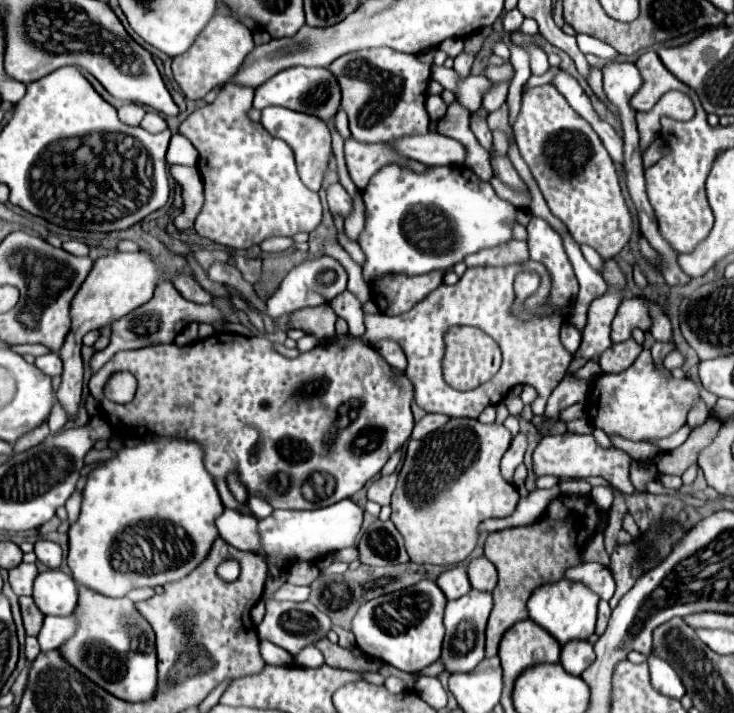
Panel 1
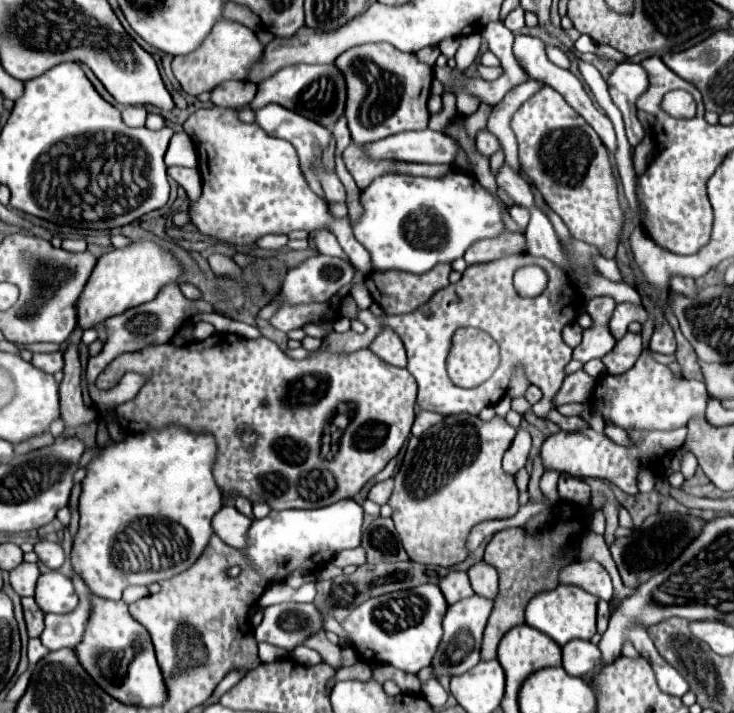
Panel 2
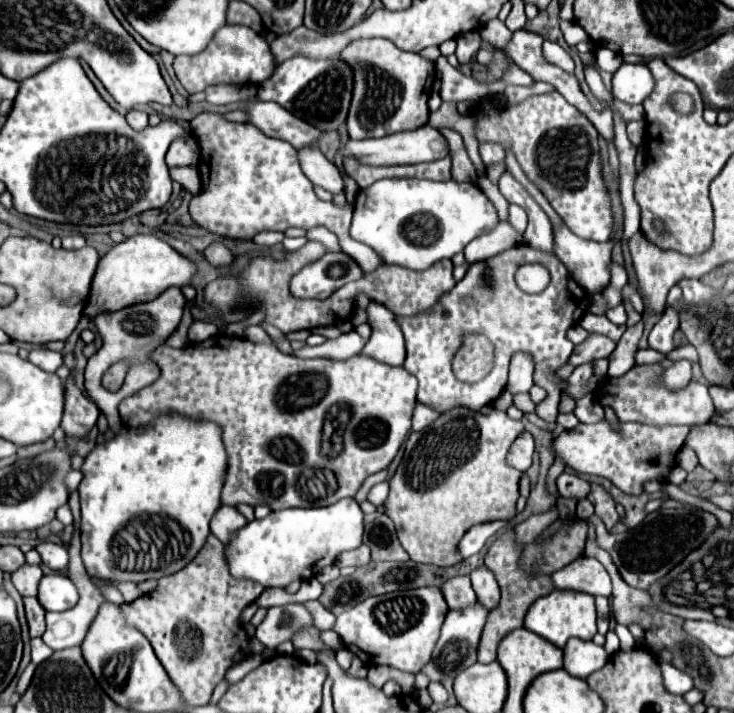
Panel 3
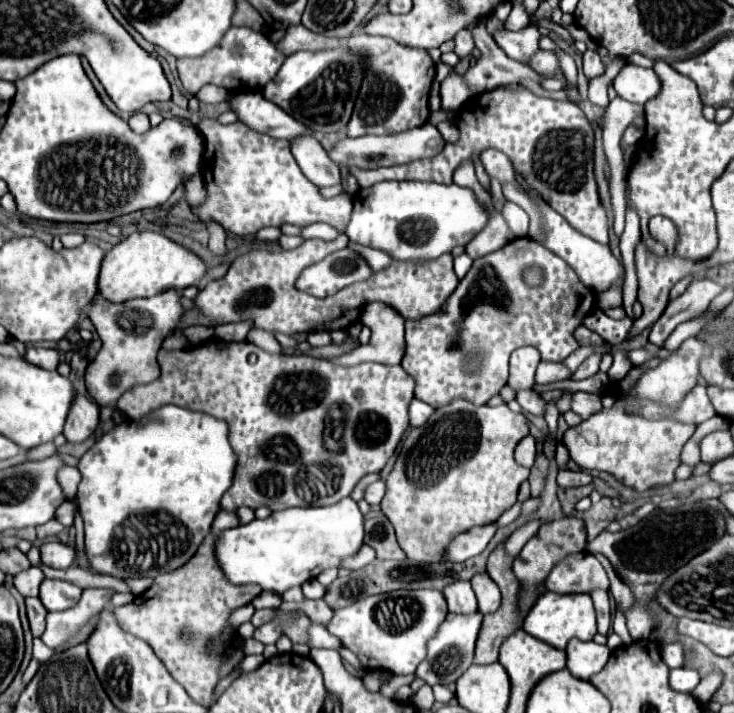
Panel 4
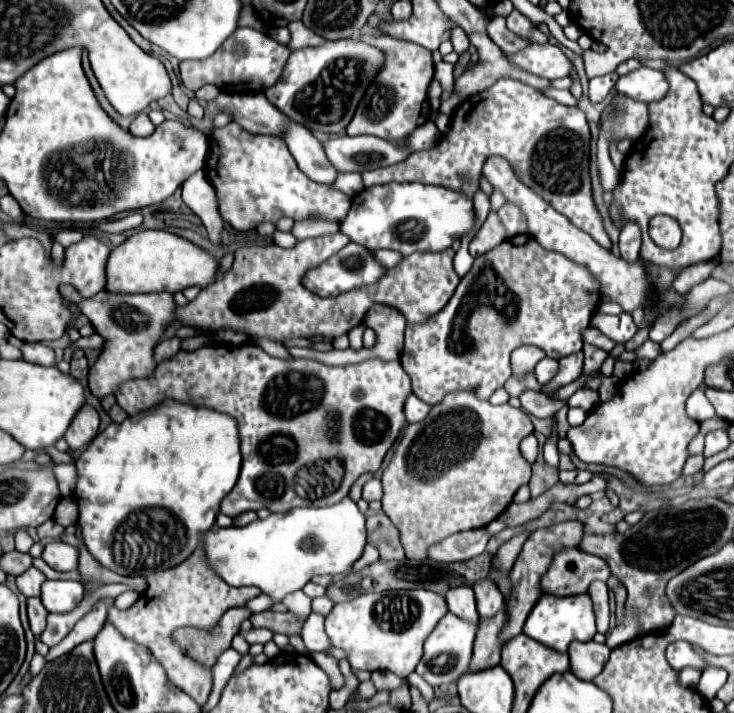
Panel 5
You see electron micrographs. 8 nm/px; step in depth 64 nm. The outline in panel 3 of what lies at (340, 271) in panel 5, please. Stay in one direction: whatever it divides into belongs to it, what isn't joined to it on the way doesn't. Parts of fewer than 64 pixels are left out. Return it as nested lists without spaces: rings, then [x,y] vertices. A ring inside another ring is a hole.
[[[344,252],[324,254],[320,260],[306,264],[292,276],[290,292],[298,298],[324,300],[340,286],[358,278],[362,278],[362,270],[350,256]]]

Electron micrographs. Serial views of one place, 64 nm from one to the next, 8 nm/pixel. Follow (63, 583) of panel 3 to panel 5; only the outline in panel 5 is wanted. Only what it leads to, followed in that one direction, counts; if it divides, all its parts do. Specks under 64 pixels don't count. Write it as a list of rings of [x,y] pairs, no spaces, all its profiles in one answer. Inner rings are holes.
[[[46,580],[42,588],[42,602],[48,612],[70,612],[84,596],[84,586],[72,580]]]

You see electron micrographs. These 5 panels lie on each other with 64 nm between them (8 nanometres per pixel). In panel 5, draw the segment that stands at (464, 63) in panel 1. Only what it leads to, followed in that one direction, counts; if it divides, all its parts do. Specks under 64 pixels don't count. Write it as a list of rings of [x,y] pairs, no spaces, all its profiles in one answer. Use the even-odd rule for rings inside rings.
[[[454,28],[450,40],[452,40],[452,44],[454,44],[454,52],[456,52],[456,54],[466,52],[468,46],[470,46],[470,40],[468,40],[468,36],[466,36],[466,32],[464,32],[462,28]]]

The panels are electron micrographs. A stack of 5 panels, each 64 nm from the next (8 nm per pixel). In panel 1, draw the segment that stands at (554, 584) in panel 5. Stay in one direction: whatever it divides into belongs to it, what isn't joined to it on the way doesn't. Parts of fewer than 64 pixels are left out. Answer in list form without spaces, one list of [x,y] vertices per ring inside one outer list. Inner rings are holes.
[[[584,562],[580,566],[574,566],[566,572],[566,578],[568,580],[574,580],[574,582],[582,582],[586,584],[588,588],[592,588],[602,600],[610,600],[612,594],[614,594],[614,578],[612,578],[612,572],[598,564],[598,562]]]

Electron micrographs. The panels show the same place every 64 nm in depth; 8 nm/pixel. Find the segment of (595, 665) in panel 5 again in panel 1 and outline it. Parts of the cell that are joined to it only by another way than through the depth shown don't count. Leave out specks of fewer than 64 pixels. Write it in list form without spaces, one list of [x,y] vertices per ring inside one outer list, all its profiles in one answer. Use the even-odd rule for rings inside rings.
[[[570,640],[568,644],[562,646],[562,654],[560,654],[560,662],[564,670],[574,676],[580,676],[594,662],[594,658],[596,658],[594,648],[586,640]]]

